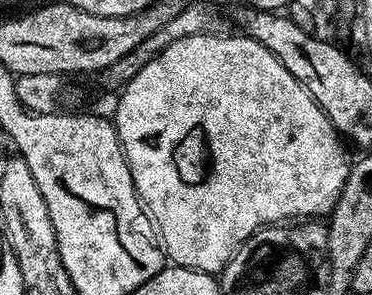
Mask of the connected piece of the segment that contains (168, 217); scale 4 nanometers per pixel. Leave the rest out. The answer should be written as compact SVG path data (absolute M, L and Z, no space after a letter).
M196 33L171 43L171 47L155 55L155 59L151 59L151 63L147 63L147 67L143 67L143 71L139 71L139 75L135 75L135 79L131 79L120 90L118 97L121 98L117 101L117 117L115 116L121 149L125 152L127 167L131 171L133 190L141 200L145 212L153 219L166 258L174 265L182 265L184 269L214 275L220 274L239 246L257 230L273 227L278 223L289 223L294 219L321 219L332 213L351 168L351 157L345 154L346 142L341 134L329 122L313 96L302 87L299 79L295 79L295 75L291 75L291 71L287 71L287 67L279 63L276 55L267 51L263 43L250 37L221 36L217 33Z

